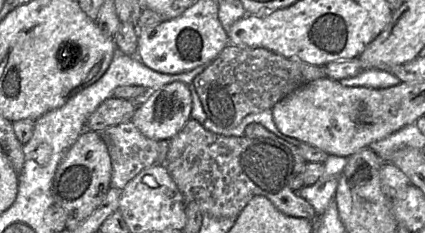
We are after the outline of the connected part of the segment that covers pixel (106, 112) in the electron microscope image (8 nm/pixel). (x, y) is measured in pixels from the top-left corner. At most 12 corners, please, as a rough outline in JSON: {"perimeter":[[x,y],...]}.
{"perimeter":[[111,97],[89,116],[85,130],[131,122],[137,105]]}

